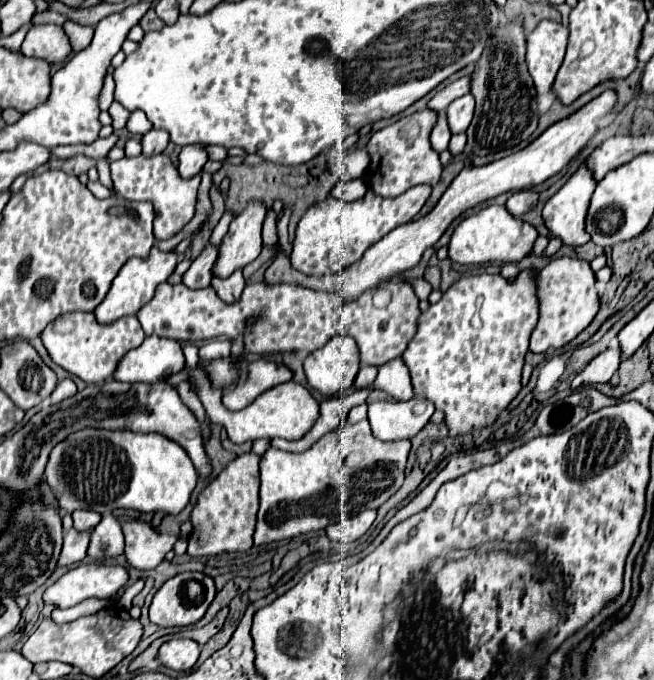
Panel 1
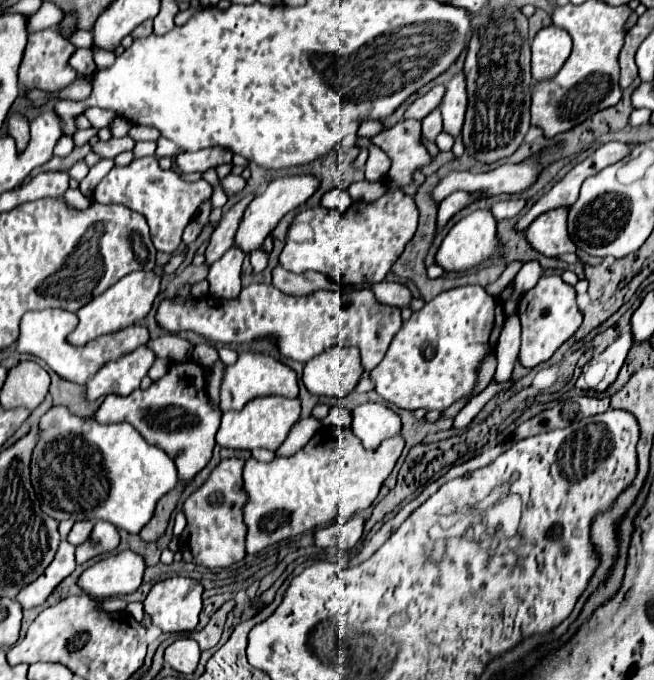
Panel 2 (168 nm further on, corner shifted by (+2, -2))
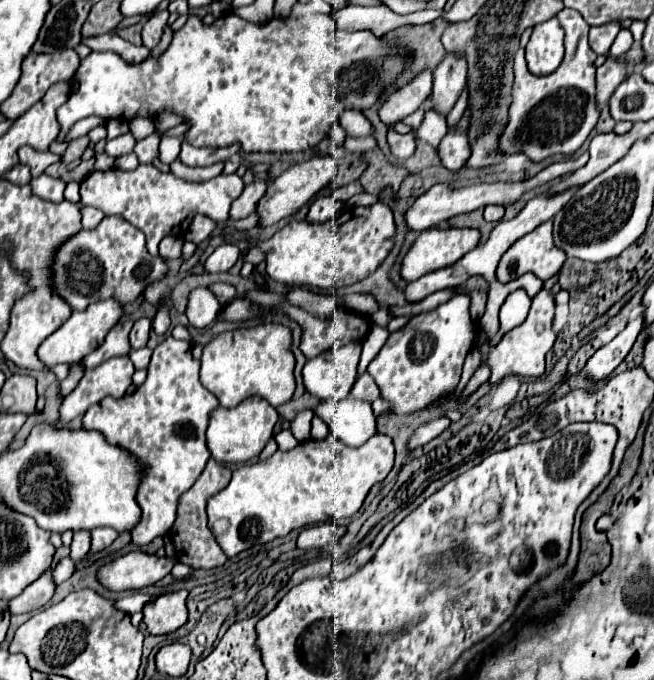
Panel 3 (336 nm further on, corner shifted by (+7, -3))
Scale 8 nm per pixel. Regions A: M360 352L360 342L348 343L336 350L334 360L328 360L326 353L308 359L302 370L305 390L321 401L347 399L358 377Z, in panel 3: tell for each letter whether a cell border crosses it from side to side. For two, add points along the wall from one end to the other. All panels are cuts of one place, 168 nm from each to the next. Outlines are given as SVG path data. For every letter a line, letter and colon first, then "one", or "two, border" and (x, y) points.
A: one

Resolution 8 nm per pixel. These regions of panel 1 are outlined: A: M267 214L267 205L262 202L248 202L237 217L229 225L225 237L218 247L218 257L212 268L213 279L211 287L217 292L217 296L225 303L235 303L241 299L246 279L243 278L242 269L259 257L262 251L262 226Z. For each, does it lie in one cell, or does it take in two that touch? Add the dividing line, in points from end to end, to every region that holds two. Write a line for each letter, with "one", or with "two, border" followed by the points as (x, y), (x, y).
A: two, border (241, 270), (235, 270), (222, 278), (214, 276)

